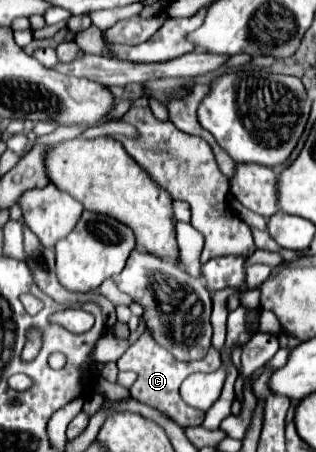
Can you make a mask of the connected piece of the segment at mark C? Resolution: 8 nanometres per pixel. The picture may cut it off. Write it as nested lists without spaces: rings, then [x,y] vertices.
[[[145,330],[141,334],[141,338],[131,346],[127,348],[127,352],[117,360],[117,368],[119,370],[133,370],[137,374],[137,380],[135,384],[131,386],[131,396],[143,404],[149,404],[151,408],[157,408],[159,412],[167,414],[169,418],[173,418],[173,422],[181,424],[181,426],[199,426],[204,420],[204,413],[185,404],[181,400],[181,394],[179,394],[179,386],[181,382],[193,374],[193,372],[213,372],[217,370],[217,352],[211,348],[209,354],[199,360],[199,362],[179,362],[175,360],[169,352],[165,352],[165,348],[161,348],[153,336]]]

